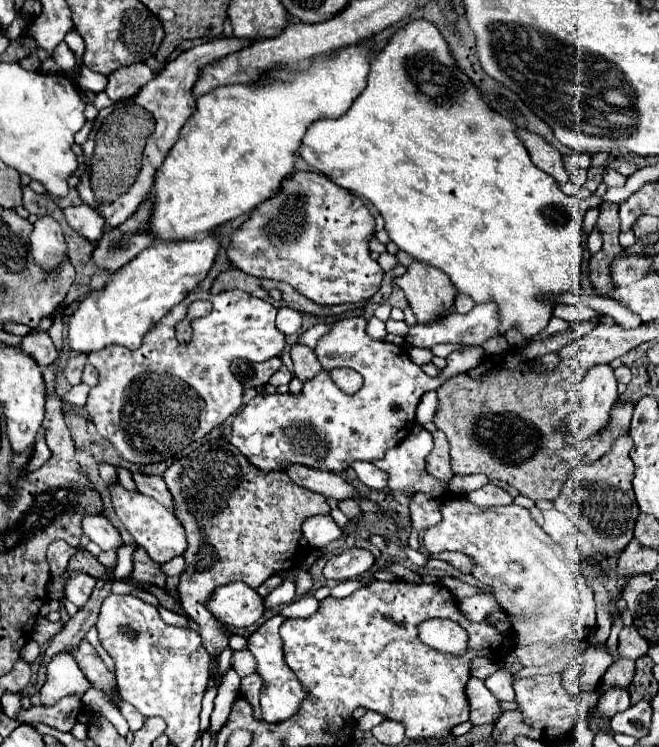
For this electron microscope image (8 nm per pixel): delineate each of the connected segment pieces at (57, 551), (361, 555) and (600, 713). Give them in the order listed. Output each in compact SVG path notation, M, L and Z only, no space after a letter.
M55 541L53 545L49 545L49 549L47 549L47 563L51 567L51 575L53 577L61 575L65 571L65 567L67 567L71 555L75 555L77 551L83 551L83 549L85 549L83 545L71 547L65 541Z
M351 547L351 549L345 549L341 555L331 557L327 561L327 565L323 567L323 575L325 575L325 579L335 579L335 581L355 579L355 577L363 575L365 571L369 571L373 561L375 561L375 557L369 549Z
M609 687L601 697L599 697L599 703L597 703L597 711L591 719L591 729L593 731L599 731L597 727L597 721L603 717L603 719L611 719L615 713L627 709L631 703L629 703L629 691L625 687Z

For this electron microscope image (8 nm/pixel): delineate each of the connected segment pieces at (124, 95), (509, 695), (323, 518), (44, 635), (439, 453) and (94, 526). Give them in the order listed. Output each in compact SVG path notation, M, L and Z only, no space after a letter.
M145 63L127 65L127 67L121 67L109 75L105 93L109 95L109 99L113 103L127 101L127 99L135 97L137 91L141 87L145 87L153 77L155 77L155 73Z
M499 669L497 673L493 673L491 677L485 679L485 685L487 685L487 689L497 699L501 699L501 701L513 701L515 699L515 691L511 687L511 681L513 681L513 677L509 673L505 673L505 671Z
M313 515L313 517L305 519L301 531L303 531L303 537L307 539L307 543L317 549L329 545L331 541L335 541L343 535L343 531L337 527L337 523L333 521L331 515Z
M39 619L31 635L33 635L33 639L35 639L39 645L43 645L47 640L52 639L57 633L59 633L61 629L61 621L51 623L48 619Z
M435 431L433 433L433 451L429 453L429 461L427 461L427 469L433 477L441 479L441 481L451 481L453 473L451 473L451 465L449 465L449 443L445 439L443 431Z
M87 515L83 519L83 531L85 535L91 537L93 543L97 543L103 551L117 551L121 545L123 545L123 539L121 539L121 533L115 525L111 525L109 521L105 521L105 517L93 517L93 515Z

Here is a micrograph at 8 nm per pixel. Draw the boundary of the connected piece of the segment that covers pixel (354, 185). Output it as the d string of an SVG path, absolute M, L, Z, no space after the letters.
M411 21L405 29L401 29L381 51L379 55L371 57L371 73L367 89L353 101L351 109L339 117L339 119L321 119L319 123L313 123L305 135L305 147L301 149L301 157L315 167L319 173L333 179L339 187L353 191L359 197L367 197L385 219L385 231L389 233L389 239L405 253L409 253L413 259L427 263L431 267L441 269L449 275L453 287L469 295L475 305L479 303L495 303L499 309L499 335L505 335L509 329L517 329L525 337L535 337L539 331L543 331L553 315L555 301L541 299L547 295L561 295L561 293L574 293L580 290L583 275L583 257L585 257L585 245L583 245L583 219L587 213L587 203L583 203L577 197L569 197L561 193L557 181L537 169L533 161L529 159L529 153L525 151L523 143L517 139L515 129L511 121L503 115L497 115L487 107L477 87L467 79L467 75L455 67L455 61L449 53L449 47L435 25L429 21Z

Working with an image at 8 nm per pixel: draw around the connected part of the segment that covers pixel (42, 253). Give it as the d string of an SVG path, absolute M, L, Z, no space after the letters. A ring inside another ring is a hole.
M53 217L37 219L31 233L31 255L45 273L59 269L59 265L63 263L67 255L67 241Z

